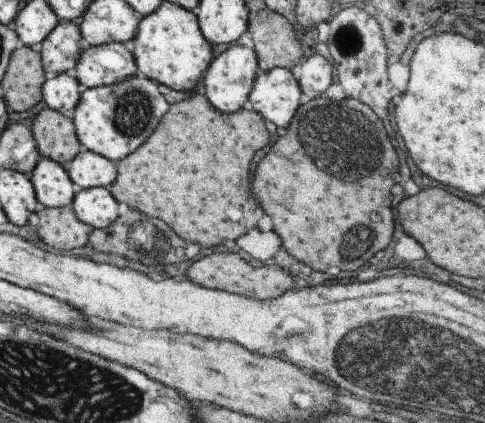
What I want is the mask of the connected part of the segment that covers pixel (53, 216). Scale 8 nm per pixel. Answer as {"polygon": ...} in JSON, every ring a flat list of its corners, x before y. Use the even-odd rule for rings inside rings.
{"polygon":[[72,204,62,208,43,207,38,216,39,237,48,246,58,250,74,250,84,246,94,230,93,226,76,216]]}

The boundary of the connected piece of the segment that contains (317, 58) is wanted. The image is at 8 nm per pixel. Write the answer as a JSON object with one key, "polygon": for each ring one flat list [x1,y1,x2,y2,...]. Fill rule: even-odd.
{"polygon":[[318,53,305,59,302,63,299,85,304,96,313,99,324,94,332,84,334,64,331,64]]}

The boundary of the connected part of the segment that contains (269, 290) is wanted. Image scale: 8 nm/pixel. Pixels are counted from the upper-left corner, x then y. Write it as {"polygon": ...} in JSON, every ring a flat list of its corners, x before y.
{"polygon":[[216,252,216,254,210,254,198,262,194,262,186,276,194,282,194,284,200,284,204,288,222,288,222,290,228,290,228,292,236,292,236,294,244,294,244,296,250,296,250,298,258,298,258,300,270,300,270,298,278,298,282,296,286,290,292,290,292,278,280,268,280,266,260,266,255,262,247,263,245,259,242,259,238,253,233,252]]}

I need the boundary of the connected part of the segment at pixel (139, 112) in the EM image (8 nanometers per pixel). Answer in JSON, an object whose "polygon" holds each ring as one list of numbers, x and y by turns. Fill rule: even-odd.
{"polygon":[[136,76,107,87,82,89,72,120,83,150,88,149,110,160,122,160,132,154,154,132,168,110,168,102,152,79]]}

